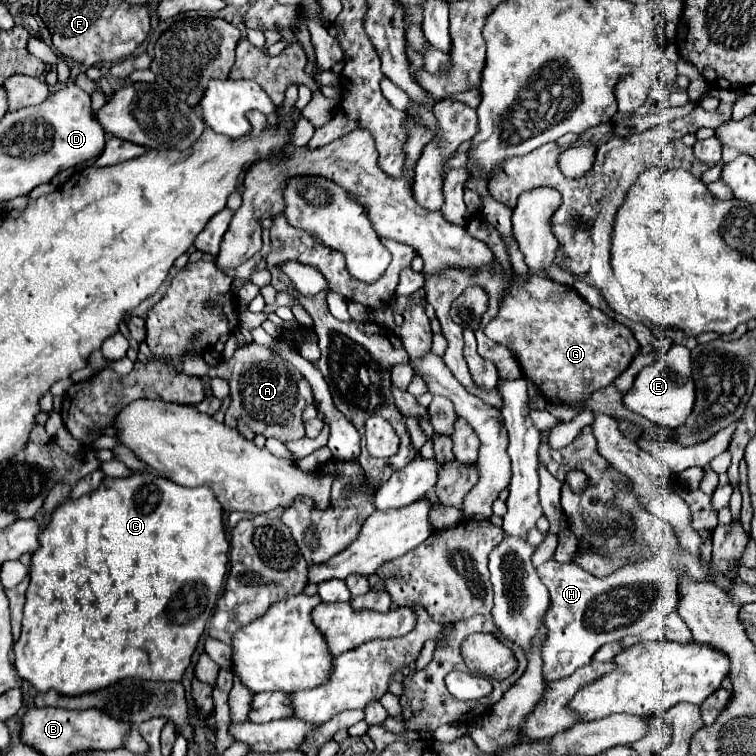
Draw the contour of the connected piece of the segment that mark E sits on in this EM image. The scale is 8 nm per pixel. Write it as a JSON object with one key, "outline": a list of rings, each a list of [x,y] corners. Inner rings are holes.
{"outline":[[[674,345],[666,355],[658,357],[652,365],[640,371],[632,389],[624,395],[624,405],[630,411],[650,419],[660,427],[670,427],[670,429],[682,427],[688,415],[692,413],[696,401],[696,387],[692,383],[688,359],[690,359],[690,351],[684,345]]]}

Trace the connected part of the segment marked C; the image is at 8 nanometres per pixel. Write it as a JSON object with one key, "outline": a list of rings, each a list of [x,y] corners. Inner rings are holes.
{"outline":[[[138,471],[130,477],[114,479],[106,477],[96,491],[84,495],[76,501],[66,501],[52,513],[50,525],[40,533],[40,549],[32,555],[30,565],[30,585],[26,591],[24,619],[20,639],[14,643],[16,669],[24,681],[28,681],[36,691],[48,693],[50,689],[58,695],[84,695],[84,691],[98,691],[100,687],[110,687],[124,677],[136,677],[144,681],[182,681],[190,657],[196,649],[200,635],[216,607],[216,595],[220,595],[228,563],[228,541],[222,523],[222,507],[208,487],[180,487],[166,477],[152,475],[148,471]]]}

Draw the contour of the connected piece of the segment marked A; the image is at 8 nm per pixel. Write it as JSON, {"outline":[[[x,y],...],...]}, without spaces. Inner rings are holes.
{"outline":[[[250,343],[242,349],[236,349],[230,363],[222,363],[216,369],[206,367],[206,371],[208,375],[218,375],[230,383],[232,403],[224,419],[228,427],[236,429],[238,421],[242,421],[254,433],[262,433],[264,437],[276,437],[280,441],[304,437],[302,413],[306,405],[312,403],[312,389],[304,375],[300,375],[276,353],[268,351],[262,345]]]}

